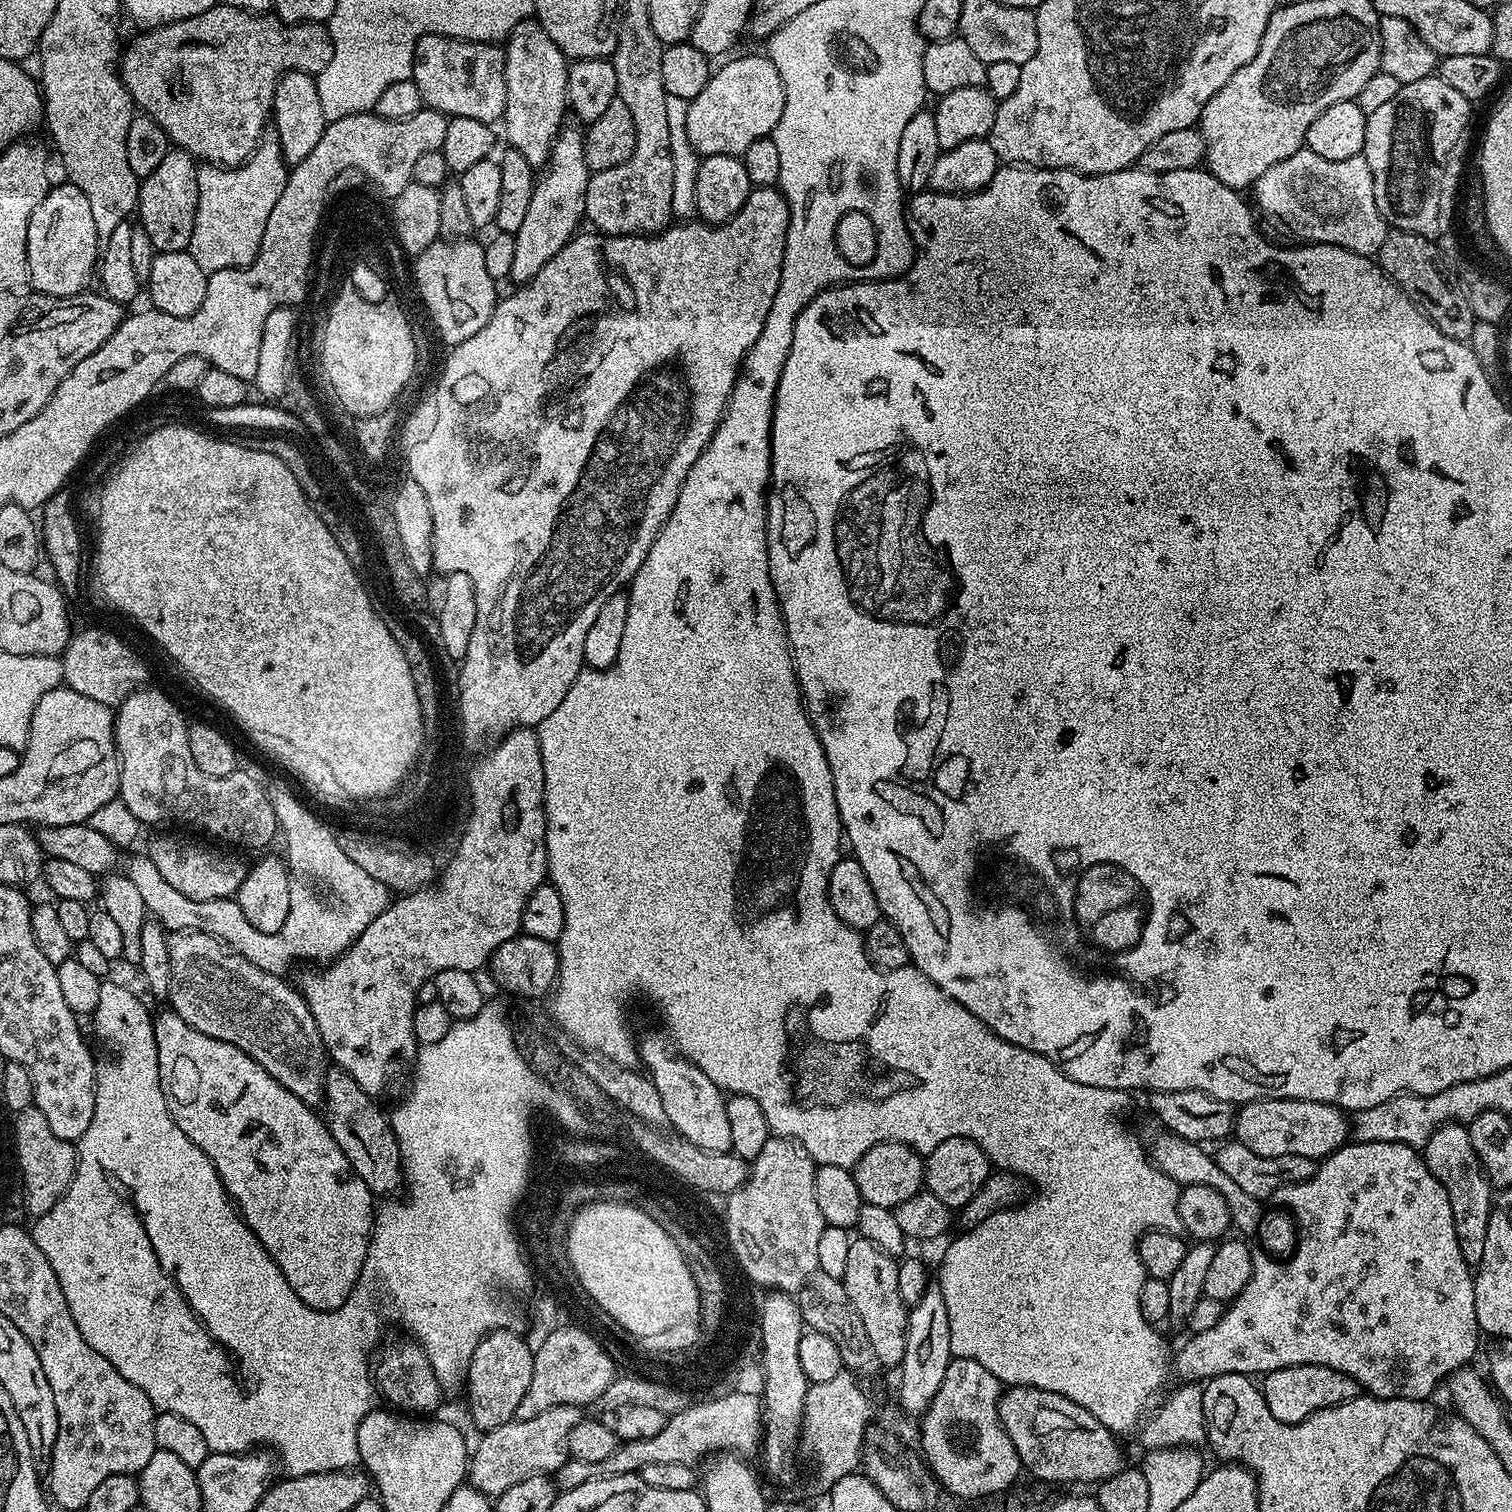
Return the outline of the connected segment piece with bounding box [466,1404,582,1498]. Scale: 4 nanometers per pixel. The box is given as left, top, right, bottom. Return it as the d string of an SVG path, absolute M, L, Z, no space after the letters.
M567 1404L542 1410L542 1414L534 1414L534 1418L511 1420L506 1426L483 1433L470 1452L467 1483L485 1496L495 1498L526 1478L554 1474L570 1458L568 1435L581 1418L581 1409L575 1404Z

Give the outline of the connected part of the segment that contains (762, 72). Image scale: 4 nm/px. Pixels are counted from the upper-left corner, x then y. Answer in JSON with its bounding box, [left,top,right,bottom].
[686,55,784,157]

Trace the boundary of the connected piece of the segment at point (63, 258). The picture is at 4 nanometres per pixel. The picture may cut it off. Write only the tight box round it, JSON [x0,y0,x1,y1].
[28,182,101,296]

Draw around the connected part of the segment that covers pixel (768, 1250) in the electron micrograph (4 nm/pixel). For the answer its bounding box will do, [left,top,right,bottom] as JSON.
[723,1135,826,1294]

